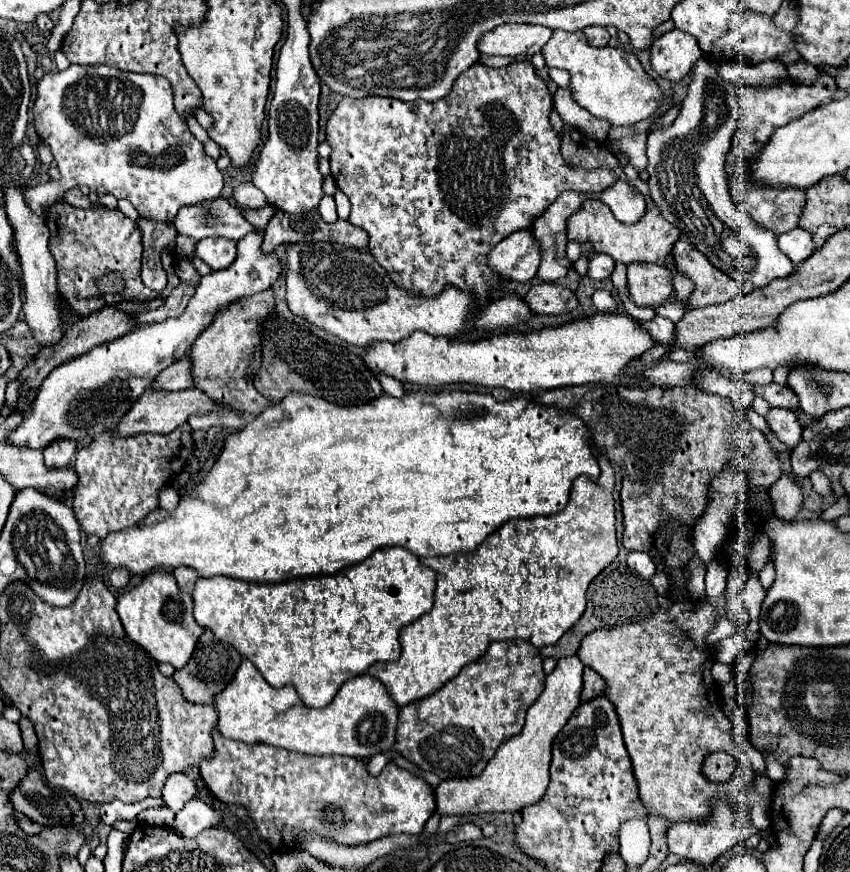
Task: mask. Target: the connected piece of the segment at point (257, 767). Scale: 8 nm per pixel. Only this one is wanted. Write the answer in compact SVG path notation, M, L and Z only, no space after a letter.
M218 729L212 731L212 739L214 755L212 759L202 759L200 763L200 775L208 791L220 803L242 805L248 811L248 817L252 819L260 839L268 841L270 847L280 853L296 851L304 833L316 833L348 847L366 845L394 833L422 833L428 817L436 811L434 789L392 761L386 763L378 777L372 777L366 769L366 763L352 757L316 757L276 749L270 745L246 745L242 741L228 741L228 737L224 737Z

